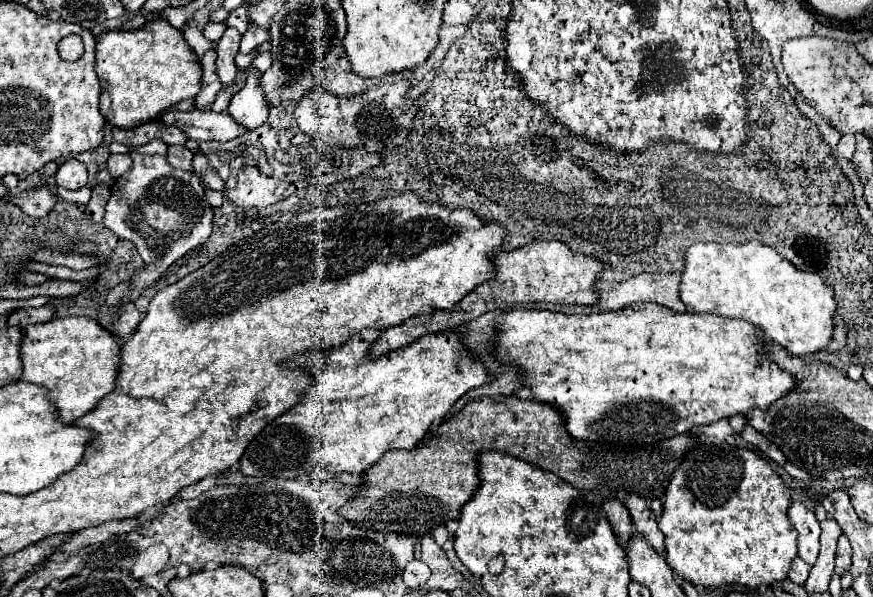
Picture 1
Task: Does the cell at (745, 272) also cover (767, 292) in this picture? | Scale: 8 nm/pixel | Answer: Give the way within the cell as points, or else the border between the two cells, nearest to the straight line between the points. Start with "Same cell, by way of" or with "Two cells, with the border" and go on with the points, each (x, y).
Same cell, by way of (756, 281)

